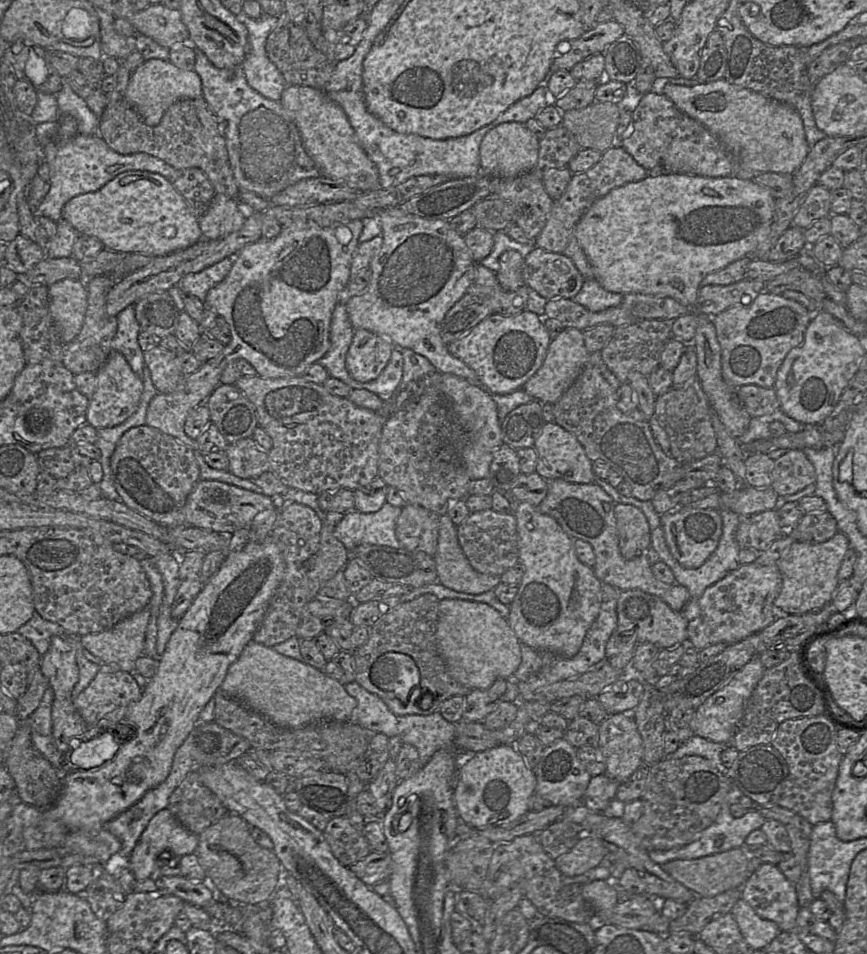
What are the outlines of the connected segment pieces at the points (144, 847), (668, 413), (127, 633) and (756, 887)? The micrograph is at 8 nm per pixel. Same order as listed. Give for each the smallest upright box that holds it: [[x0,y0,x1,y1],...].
[[127,808,198,881],[655,377,717,463],[79,604,150,673],[741,863,799,931]]

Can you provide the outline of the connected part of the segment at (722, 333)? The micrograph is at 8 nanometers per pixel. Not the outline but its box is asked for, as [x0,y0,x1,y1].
[712,291,812,388]

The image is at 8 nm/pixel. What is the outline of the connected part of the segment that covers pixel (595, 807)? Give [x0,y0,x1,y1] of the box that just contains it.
[580,774,621,817]

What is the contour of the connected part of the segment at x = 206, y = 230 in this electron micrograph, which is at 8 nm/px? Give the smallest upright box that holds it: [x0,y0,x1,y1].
[199,193,247,239]

